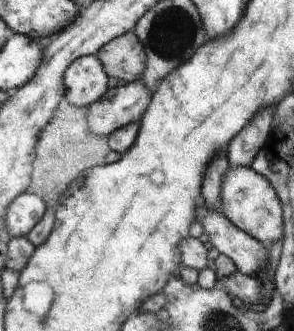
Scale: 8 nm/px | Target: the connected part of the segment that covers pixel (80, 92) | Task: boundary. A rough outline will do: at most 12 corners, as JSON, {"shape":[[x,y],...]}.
{"shape":[[83,56],[64,76],[64,99],[88,107],[106,95],[106,72]]}

